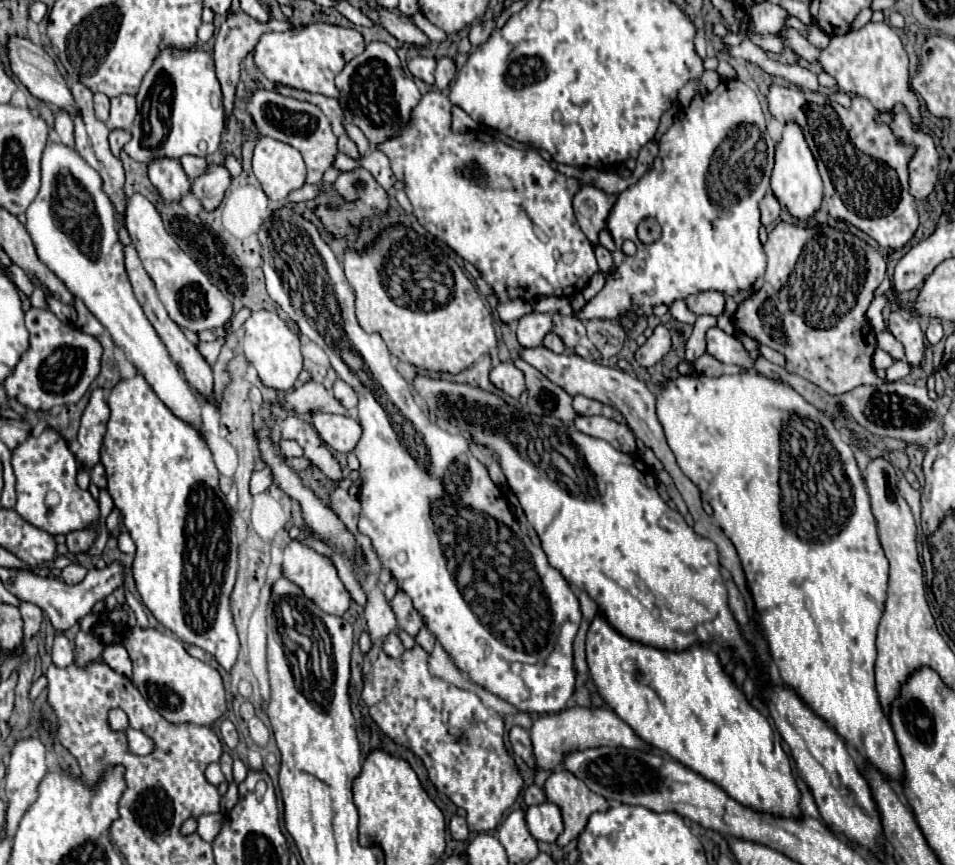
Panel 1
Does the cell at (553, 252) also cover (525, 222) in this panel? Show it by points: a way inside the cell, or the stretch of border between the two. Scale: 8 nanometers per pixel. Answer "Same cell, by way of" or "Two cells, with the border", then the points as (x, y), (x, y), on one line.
Same cell, by way of (524, 243)

